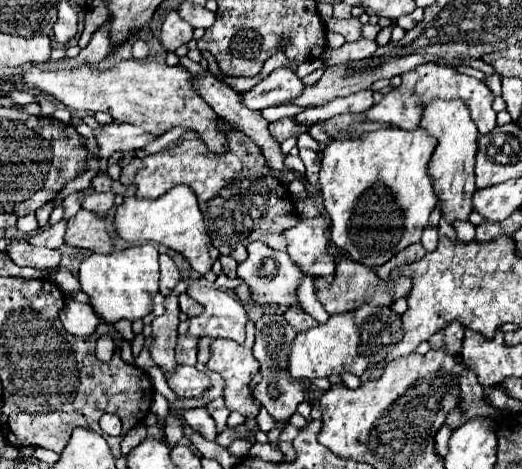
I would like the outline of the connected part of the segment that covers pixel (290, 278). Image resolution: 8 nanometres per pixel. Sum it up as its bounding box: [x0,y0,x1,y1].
[238,242,302,308]

